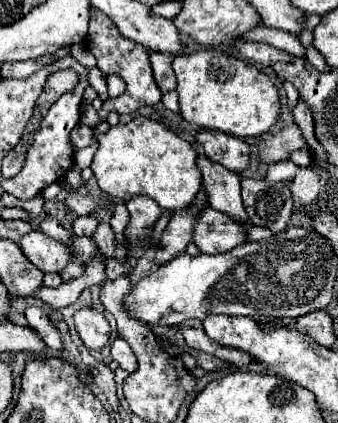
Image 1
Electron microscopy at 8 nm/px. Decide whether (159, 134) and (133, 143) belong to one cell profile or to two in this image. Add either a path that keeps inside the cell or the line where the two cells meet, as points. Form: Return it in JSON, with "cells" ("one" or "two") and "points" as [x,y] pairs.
{"cells":"one","points":[[150,144]]}

